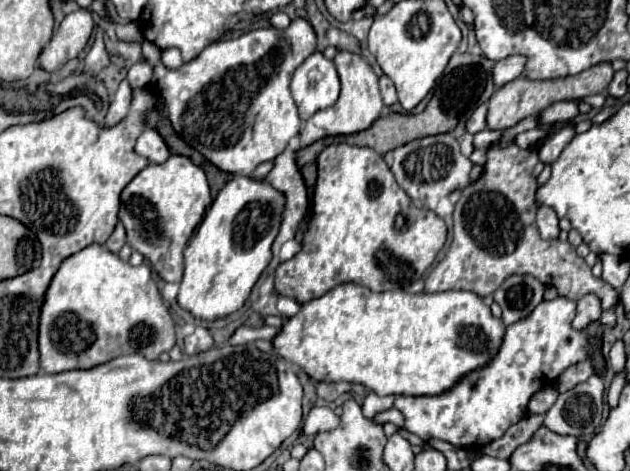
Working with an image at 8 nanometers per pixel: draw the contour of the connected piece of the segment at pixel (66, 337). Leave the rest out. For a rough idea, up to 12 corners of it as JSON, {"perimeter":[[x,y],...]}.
{"perimeter":[[101,244],[61,264],[43,372],[157,360],[175,324],[147,264]]}

